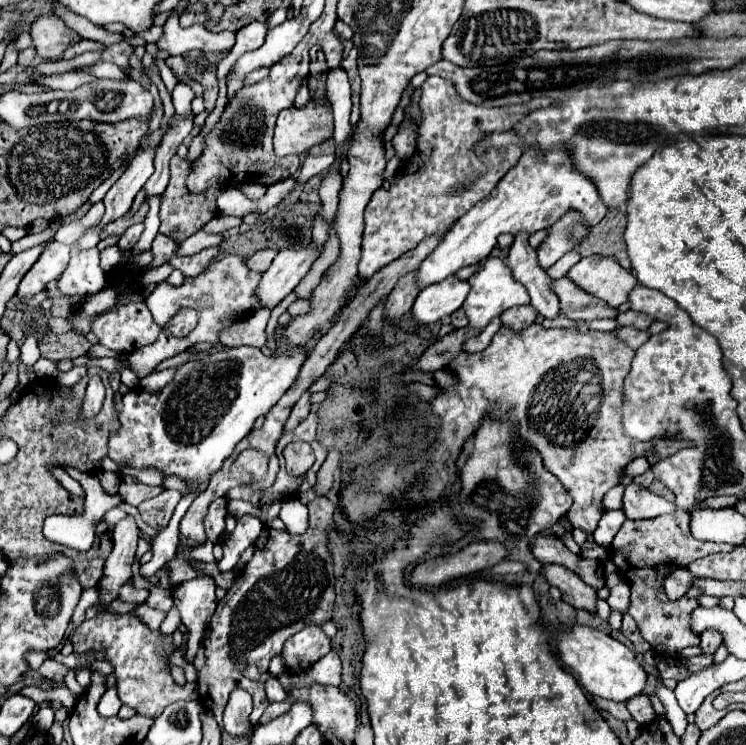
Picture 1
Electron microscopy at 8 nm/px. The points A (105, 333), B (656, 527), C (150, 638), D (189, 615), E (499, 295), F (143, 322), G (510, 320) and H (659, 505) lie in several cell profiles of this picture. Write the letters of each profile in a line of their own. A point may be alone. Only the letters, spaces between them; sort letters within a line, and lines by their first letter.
A F
B
C
D
E
G
H

